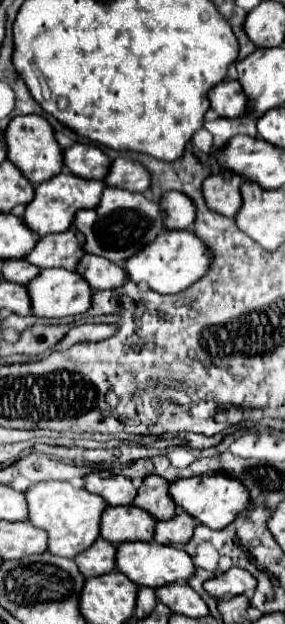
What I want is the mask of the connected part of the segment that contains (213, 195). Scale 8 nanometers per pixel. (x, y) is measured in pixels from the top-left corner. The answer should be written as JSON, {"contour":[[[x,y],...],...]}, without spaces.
{"contour":[[[230,171],[212,173],[204,181],[204,199],[208,207],[220,215],[234,217],[242,207],[240,185],[244,179],[240,175],[230,175]]]}

